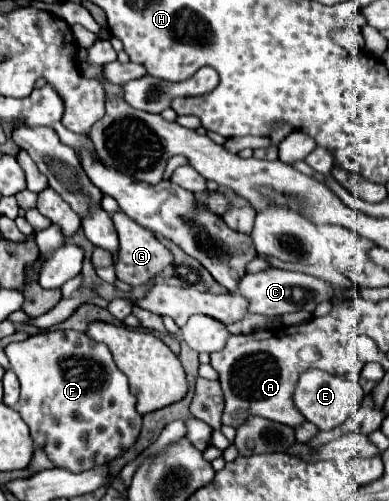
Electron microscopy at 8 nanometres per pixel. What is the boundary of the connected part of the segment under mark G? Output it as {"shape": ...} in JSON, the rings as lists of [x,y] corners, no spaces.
{"shape":[[[120,211],[112,215],[112,221],[114,221],[114,227],[116,227],[116,233],[118,233],[118,241],[120,241],[120,247],[118,247],[118,253],[116,253],[116,261],[114,261],[114,267],[116,267],[116,277],[128,285],[142,285],[146,283],[150,277],[158,275],[166,265],[172,263],[172,255],[170,251],[154,237],[152,231],[140,227],[138,223],[134,223],[132,219],[128,219],[126,215],[122,215]]]}

